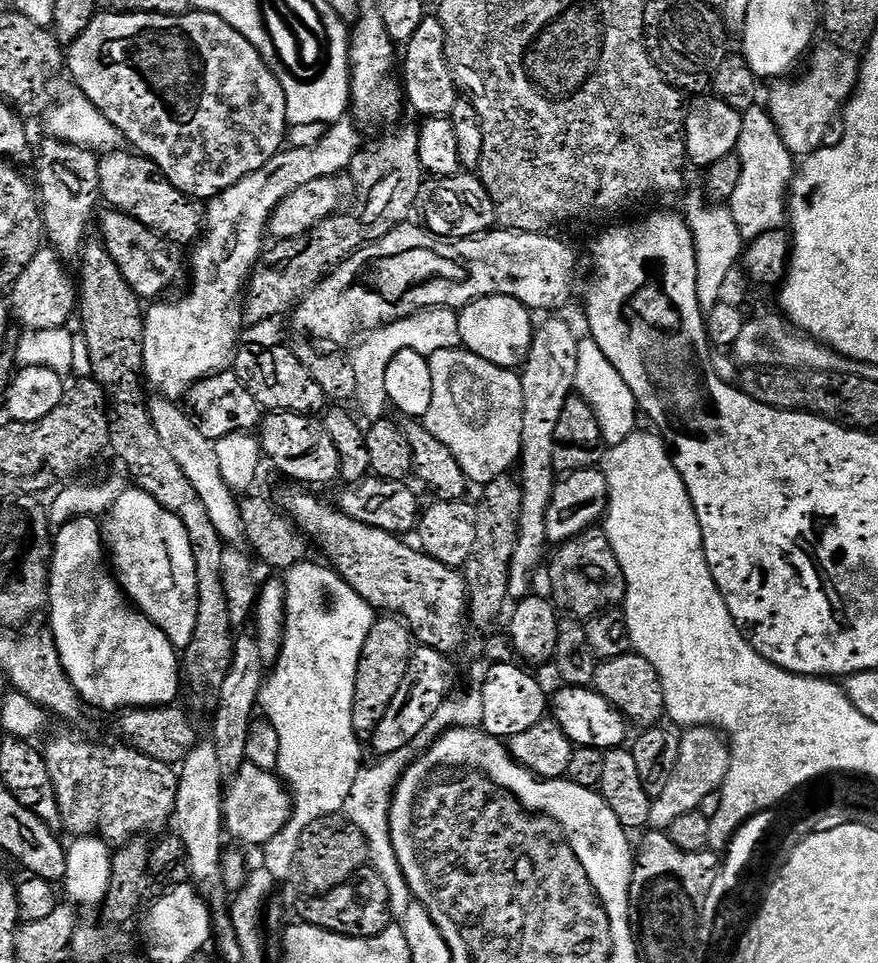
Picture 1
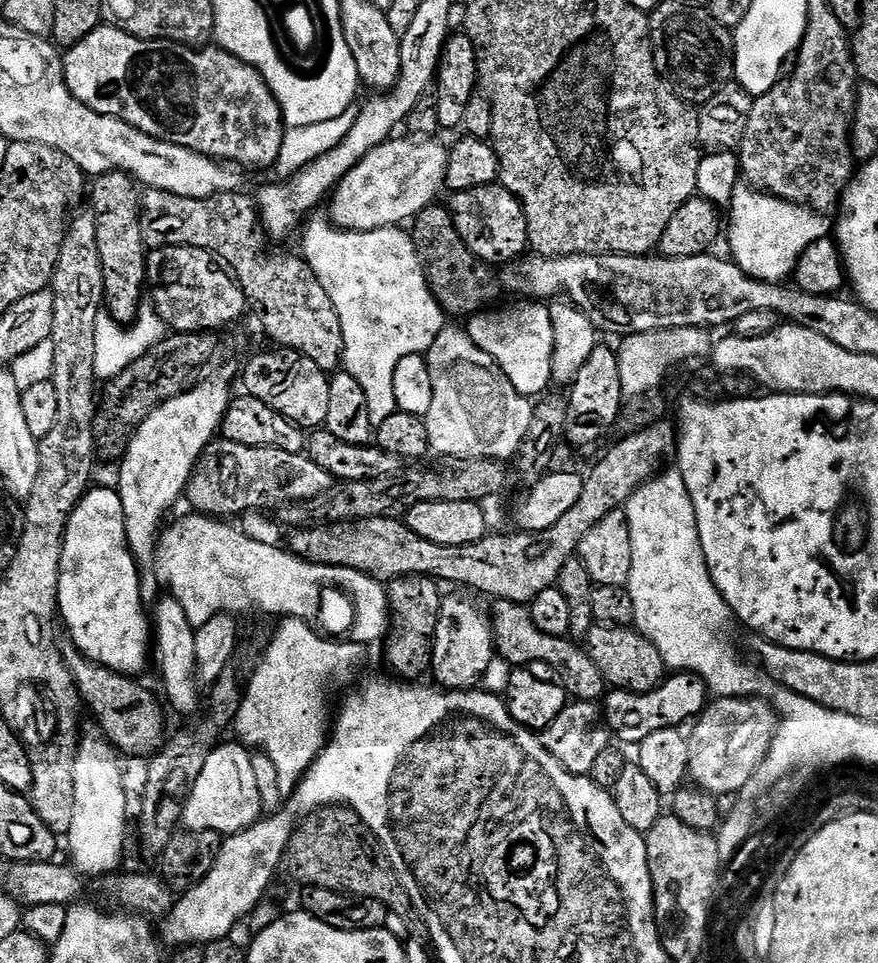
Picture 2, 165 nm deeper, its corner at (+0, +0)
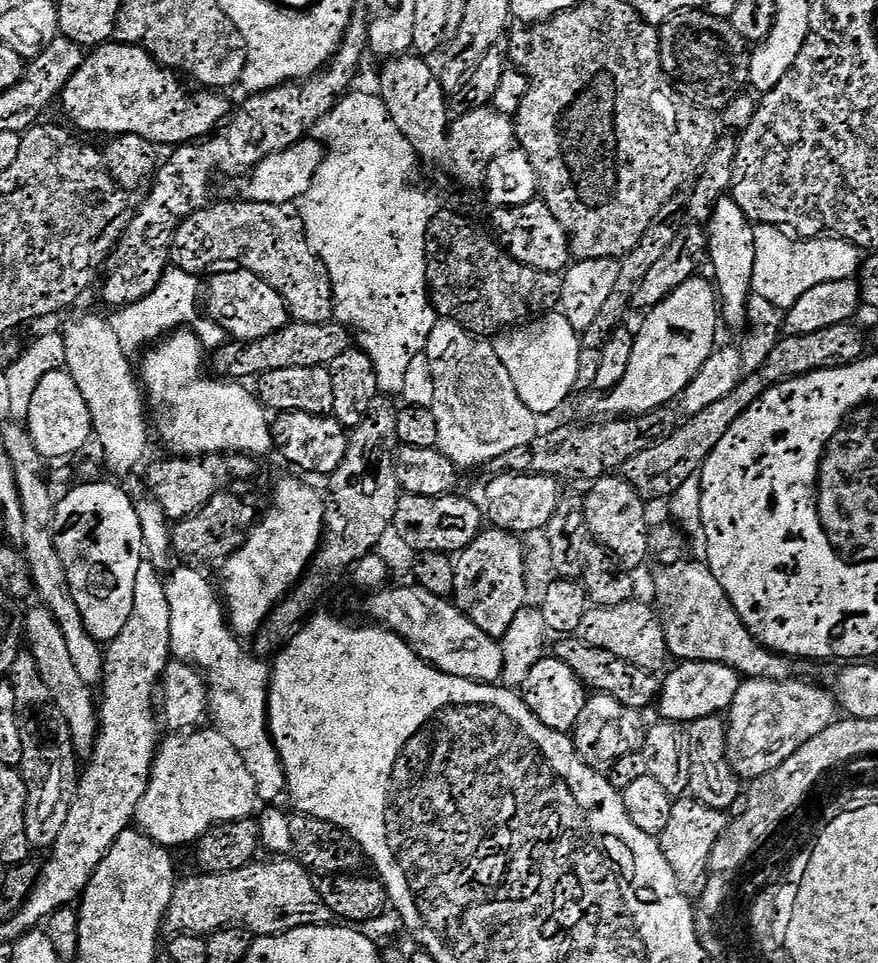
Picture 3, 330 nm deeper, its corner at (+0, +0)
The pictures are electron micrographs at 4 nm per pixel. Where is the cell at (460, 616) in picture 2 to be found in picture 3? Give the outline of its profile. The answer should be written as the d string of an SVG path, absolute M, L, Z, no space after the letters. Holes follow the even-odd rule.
M488 526L454 560L451 599L478 630L493 638L504 637L518 612L526 607L524 595L528 592L528 580L524 577L524 548L520 540L519 535Z

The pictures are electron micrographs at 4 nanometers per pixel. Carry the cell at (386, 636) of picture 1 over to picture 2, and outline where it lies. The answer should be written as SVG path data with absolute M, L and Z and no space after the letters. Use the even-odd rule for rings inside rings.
M403 576L387 581L386 591L388 609L392 611L396 627L387 641L388 664L396 675L393 677L404 682L419 681L416 680L419 676L429 675L432 666L432 637L440 617L441 585L430 576Z

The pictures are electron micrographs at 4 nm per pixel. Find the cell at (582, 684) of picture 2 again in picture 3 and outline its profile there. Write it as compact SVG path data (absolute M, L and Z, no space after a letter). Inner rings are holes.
M560 638L555 641L555 659L561 660L580 679L585 689L602 696L613 696L622 706L645 710L657 703L660 695L661 681L657 673L646 672L633 664L627 664L622 658L610 654L610 650L598 650L594 646L586 646L575 638Z

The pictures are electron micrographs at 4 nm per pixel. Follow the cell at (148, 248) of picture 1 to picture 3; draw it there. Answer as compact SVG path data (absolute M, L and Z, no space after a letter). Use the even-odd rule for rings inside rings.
M241 268L220 270L204 290L204 310L211 320L226 330L231 339L244 343L261 340L285 327L290 322L284 299L269 283L252 271Z

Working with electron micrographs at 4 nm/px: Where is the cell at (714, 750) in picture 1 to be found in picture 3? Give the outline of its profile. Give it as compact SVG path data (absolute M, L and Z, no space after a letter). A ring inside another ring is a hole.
M797 678L786 682L773 680L745 679L744 685L732 696L732 705L726 708L726 723L728 725L728 761L736 775L751 782L756 777L774 770L774 766L782 766L798 746L810 742L814 734L822 734L826 726L830 726L838 716L838 705L827 691L815 688L812 684L803 684L803 679Z

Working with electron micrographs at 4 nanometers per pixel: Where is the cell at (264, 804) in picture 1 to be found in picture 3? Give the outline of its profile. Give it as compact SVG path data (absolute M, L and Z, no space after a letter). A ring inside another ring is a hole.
M207 726L207 728L203 728L204 727L201 727L199 730L189 731L187 735L172 734L167 737L169 740L161 739L159 741L156 749L156 760L152 763L152 777L146 786L146 794L142 794L142 802L136 808L134 820L138 825L139 831L145 832L156 844L163 844L164 847L169 850L176 850L176 847L178 847L179 844L189 843L188 845L191 845L193 842L199 840L205 832L210 831L216 824L225 824L226 822L234 822L235 820L247 820L258 808L254 778L250 778L250 770L246 770L246 762L242 762L238 750L234 750L234 746L230 746L230 741L228 741L228 739L220 732L216 731L214 727Z

